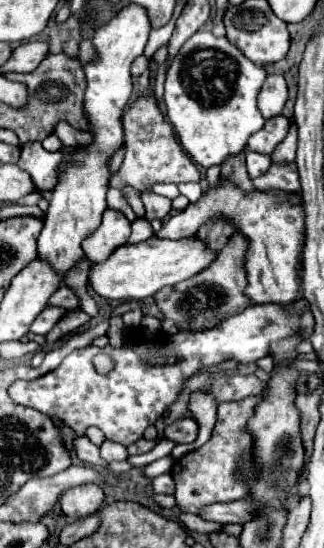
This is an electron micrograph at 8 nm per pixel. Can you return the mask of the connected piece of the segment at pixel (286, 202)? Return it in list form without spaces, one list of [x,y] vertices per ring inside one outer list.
[[[218,178],[216,184],[208,186],[208,190],[200,196],[196,204],[190,204],[186,210],[172,216],[164,222],[158,238],[184,238],[194,236],[200,226],[214,224],[222,220],[242,232],[248,242],[248,250],[244,254],[246,268],[246,290],[252,304],[280,304],[290,306],[296,300],[302,300],[302,280],[300,280],[300,254],[306,240],[304,230],[304,200],[302,192],[284,192],[284,190],[254,190],[246,192],[238,188],[228,178]]]

